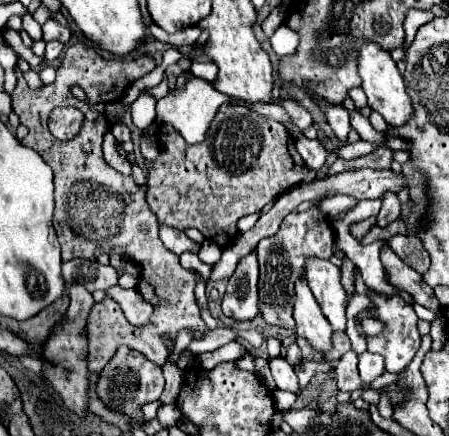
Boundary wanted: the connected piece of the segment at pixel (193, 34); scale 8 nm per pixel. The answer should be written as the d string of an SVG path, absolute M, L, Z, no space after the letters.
M152 24L150 32L152 32L152 36L154 36L156 40L160 40L160 42L164 42L164 44L170 44L170 46L174 46L174 48L192 46L192 44L196 44L196 40L198 40L200 34L202 34L196 26L184 28L184 30L174 32L174 34L168 34L168 32L164 32L160 26L156 26L156 24Z

